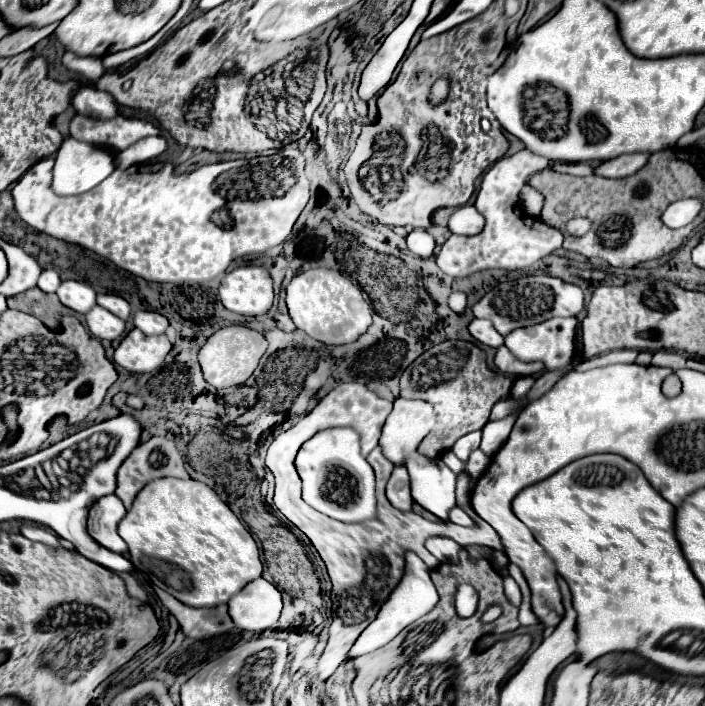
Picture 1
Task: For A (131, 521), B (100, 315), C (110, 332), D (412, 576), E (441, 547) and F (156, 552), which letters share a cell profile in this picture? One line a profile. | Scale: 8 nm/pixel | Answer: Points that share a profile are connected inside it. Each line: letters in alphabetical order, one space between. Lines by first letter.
A F
B C
D
E

